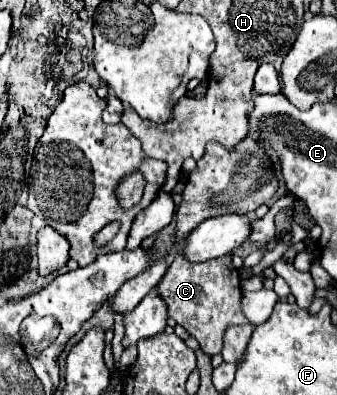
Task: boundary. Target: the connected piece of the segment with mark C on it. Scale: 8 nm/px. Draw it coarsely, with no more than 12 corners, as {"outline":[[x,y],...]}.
{"outline":[[177,254],[155,290],[207,356],[247,324],[231,256]]}

